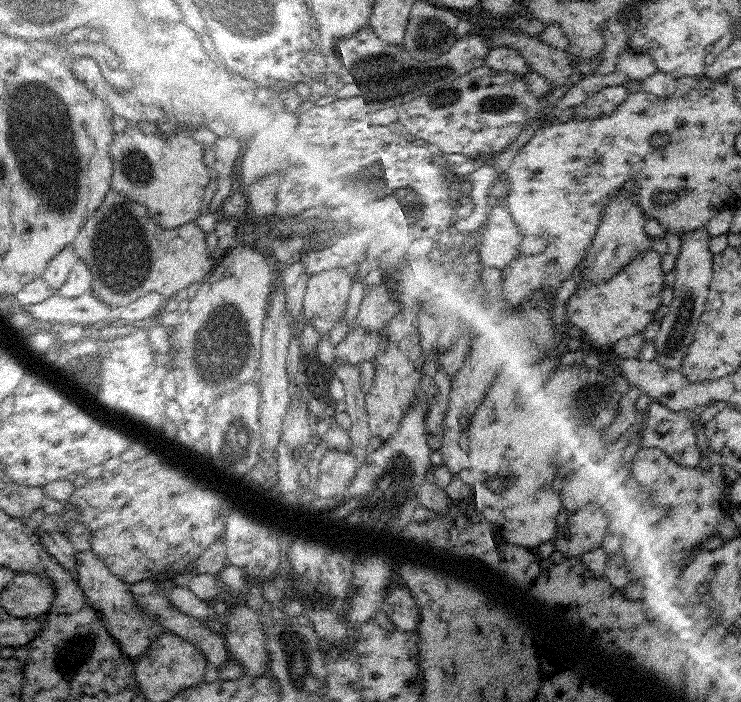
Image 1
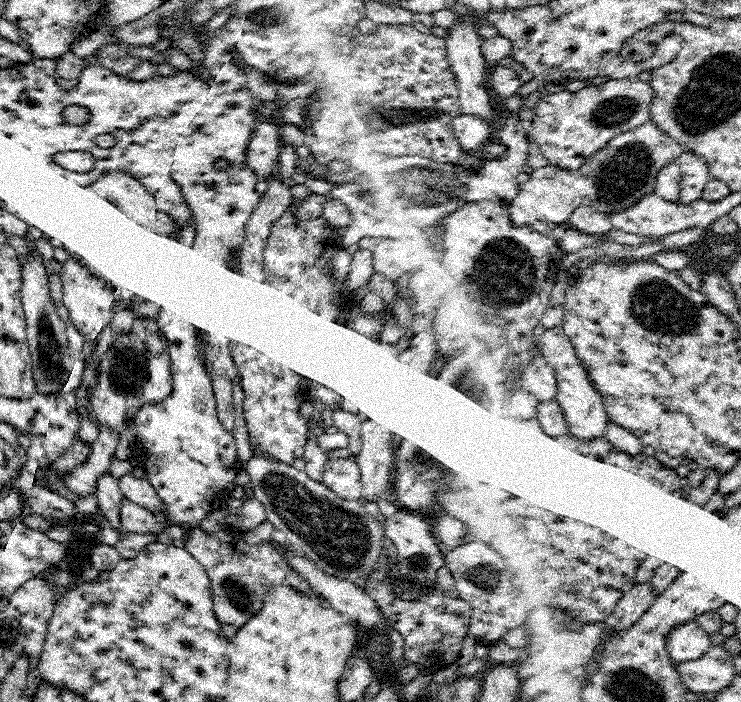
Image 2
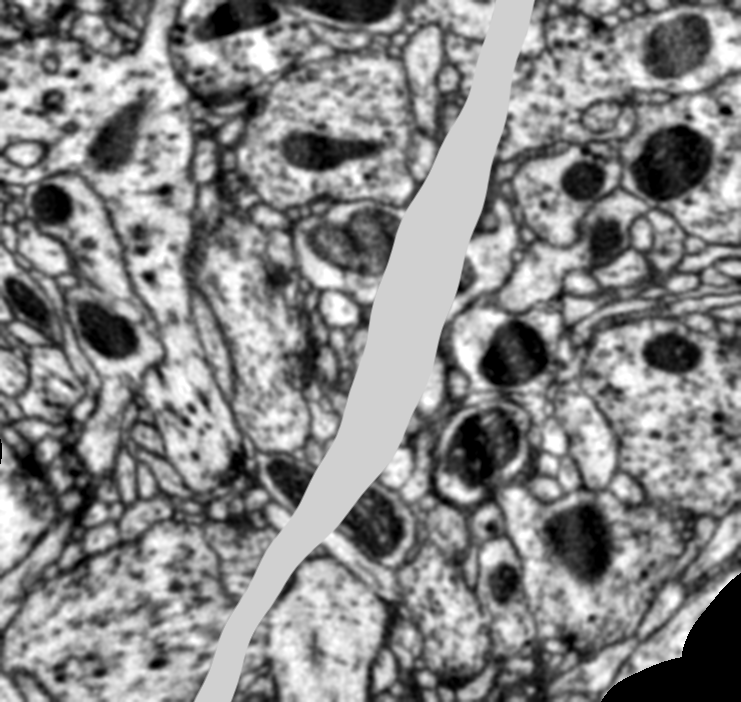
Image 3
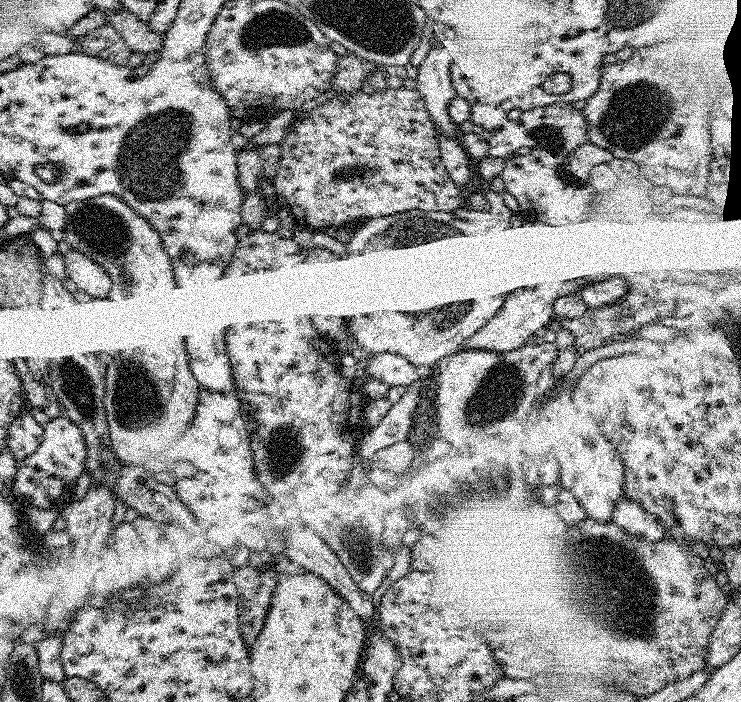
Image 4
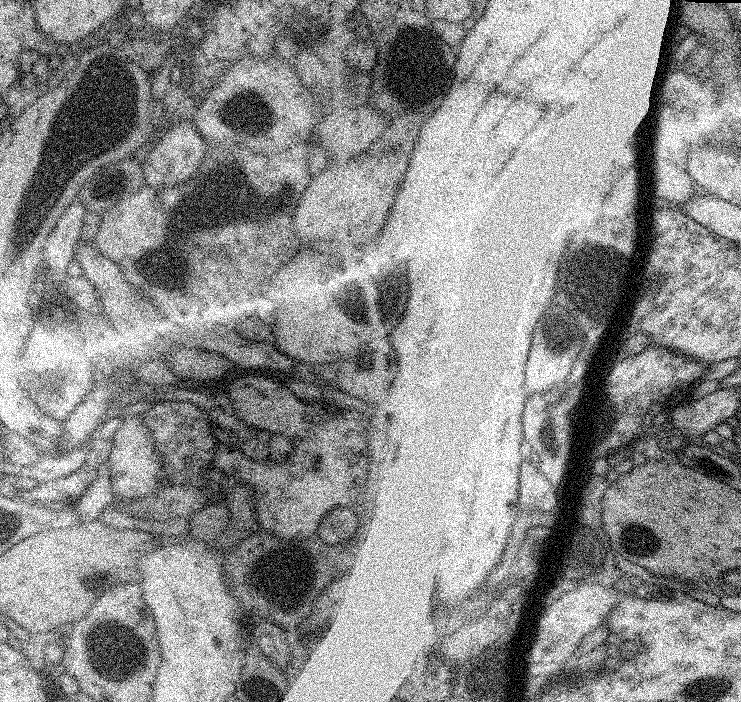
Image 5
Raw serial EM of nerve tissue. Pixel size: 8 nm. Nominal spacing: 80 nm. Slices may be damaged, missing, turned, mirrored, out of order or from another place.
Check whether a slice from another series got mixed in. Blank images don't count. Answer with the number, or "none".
5

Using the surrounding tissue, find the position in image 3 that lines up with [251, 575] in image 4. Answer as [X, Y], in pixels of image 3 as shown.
[226, 540]

